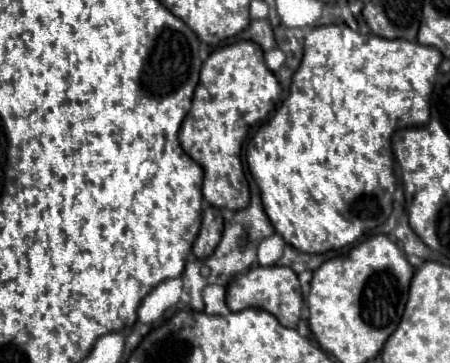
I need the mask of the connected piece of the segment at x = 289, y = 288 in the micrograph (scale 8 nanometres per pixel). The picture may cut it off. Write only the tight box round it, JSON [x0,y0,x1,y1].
[226,266,302,328]

